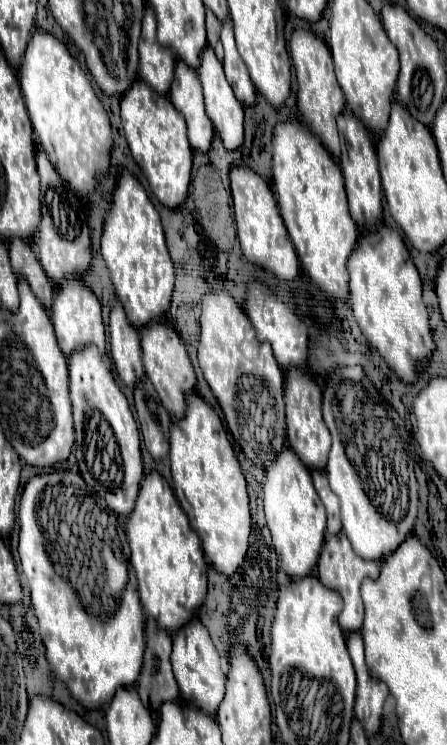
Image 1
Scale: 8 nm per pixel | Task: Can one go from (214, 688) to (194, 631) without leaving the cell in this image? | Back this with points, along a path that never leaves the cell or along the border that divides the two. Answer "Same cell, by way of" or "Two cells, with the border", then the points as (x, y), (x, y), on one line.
Same cell, by way of (207, 657)

